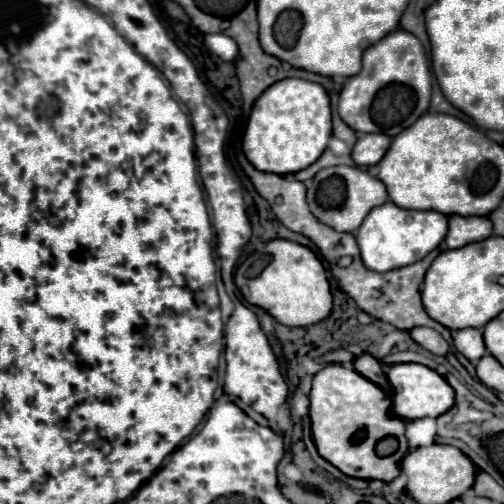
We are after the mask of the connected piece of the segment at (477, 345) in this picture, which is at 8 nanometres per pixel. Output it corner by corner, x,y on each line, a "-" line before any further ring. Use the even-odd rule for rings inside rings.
464,328
454,332
454,348
462,352
472,364
476,364
486,354
486,344
482,338
482,330
478,328

